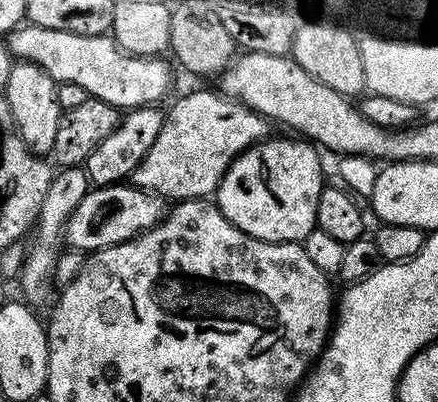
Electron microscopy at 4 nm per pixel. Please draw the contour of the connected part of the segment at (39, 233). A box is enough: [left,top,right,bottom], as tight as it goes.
[18,165,92,306]

